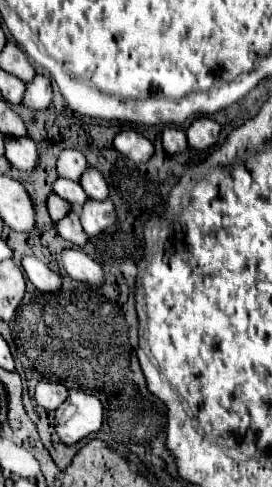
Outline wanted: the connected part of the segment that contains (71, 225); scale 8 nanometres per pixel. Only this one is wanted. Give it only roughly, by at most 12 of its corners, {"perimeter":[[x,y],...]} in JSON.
{"perimeter":[[75,206],[55,222],[57,234],[75,246],[87,244]]}

